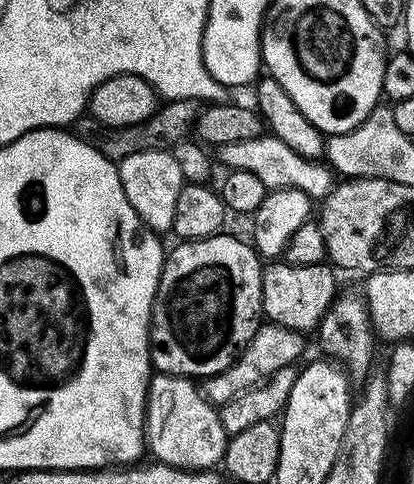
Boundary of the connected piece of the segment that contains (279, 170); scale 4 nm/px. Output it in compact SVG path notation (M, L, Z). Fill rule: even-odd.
M264 135L257 139L241 139L237 143L220 145L217 149L217 157L227 164L228 170L236 169L237 171L249 171L265 183L267 190L273 189L296 189L301 191L305 196L312 199L322 199L331 192L336 184L337 177L330 165L322 160L310 161L297 151L292 151L281 139Z

